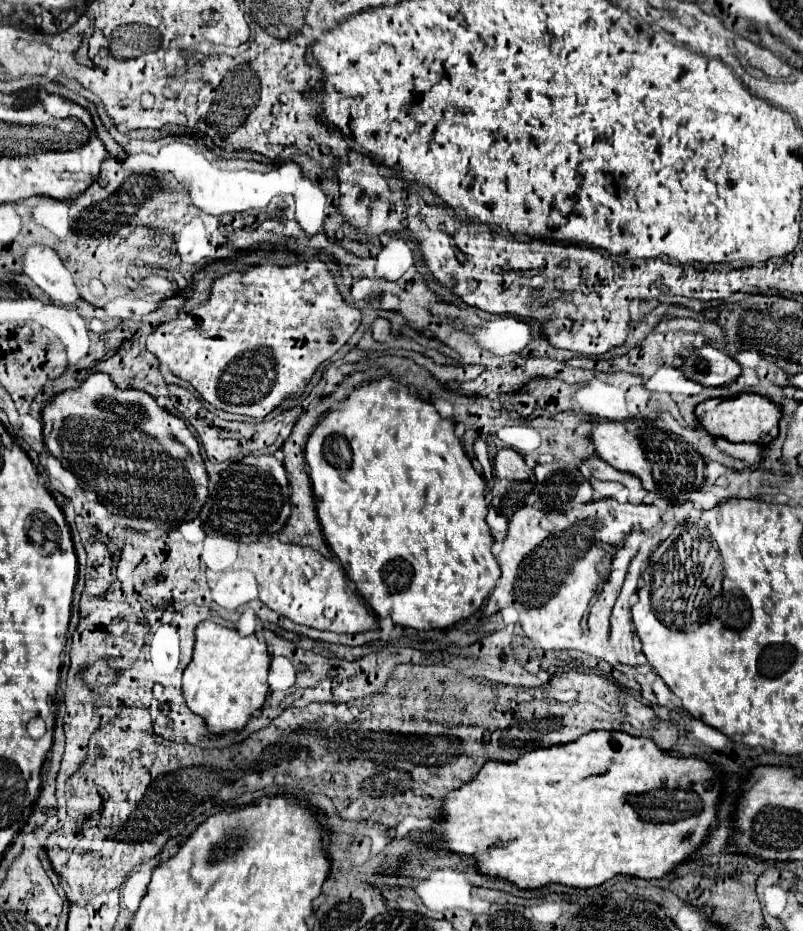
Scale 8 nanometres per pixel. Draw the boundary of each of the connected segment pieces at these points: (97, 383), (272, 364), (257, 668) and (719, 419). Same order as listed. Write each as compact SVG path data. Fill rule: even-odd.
M107 374L89 376L79 388L69 388L53 396L41 410L41 424L47 450L61 460L63 468L79 478L85 490L95 492L109 512L129 518L135 530L171 530L175 524L197 518L207 502L207 470L199 454L199 444L185 422L161 410L145 392L117 388Z
M311 260L285 268L261 264L243 274L231 272L217 278L209 300L197 308L197 316L175 320L173 326L161 324L153 334L149 334L149 352L155 354L157 360L175 376L187 380L205 398L205 402L215 408L263 420L285 400L299 398L305 392L307 382L319 364L329 360L351 338L359 320L361 310L343 302L333 276L327 272L323 262Z
M203 620L197 626L193 660L183 672L181 690L185 704L205 720L211 734L241 732L249 718L261 710L267 700L269 664L271 656L267 652L267 644L259 642L255 634L243 638L233 628Z
M739 394L731 398L711 398L695 406L695 418L699 428L709 432L713 438L725 438L729 442L753 442L767 446L779 432L781 410L759 394Z

